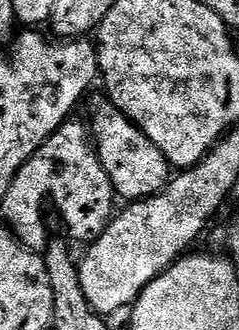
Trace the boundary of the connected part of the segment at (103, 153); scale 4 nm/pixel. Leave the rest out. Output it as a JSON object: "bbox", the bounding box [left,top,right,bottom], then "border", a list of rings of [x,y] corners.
{"bbox":[86,91,170,203],"border":[[[100,91],[96,92],[93,92],[86,101],[86,106],[88,105],[86,124],[90,130],[92,143],[96,147],[98,159],[112,184],[113,194],[117,198],[125,197],[123,200],[131,203],[160,193],[170,180],[170,166],[166,155],[162,155],[162,151],[158,151],[158,147],[154,147],[154,143],[146,139],[143,131],[107,95]]]}

